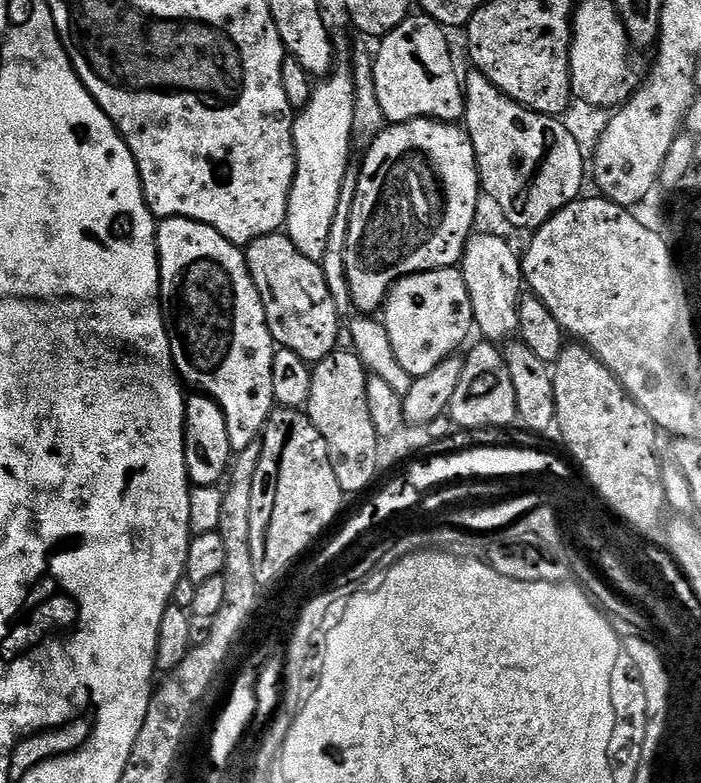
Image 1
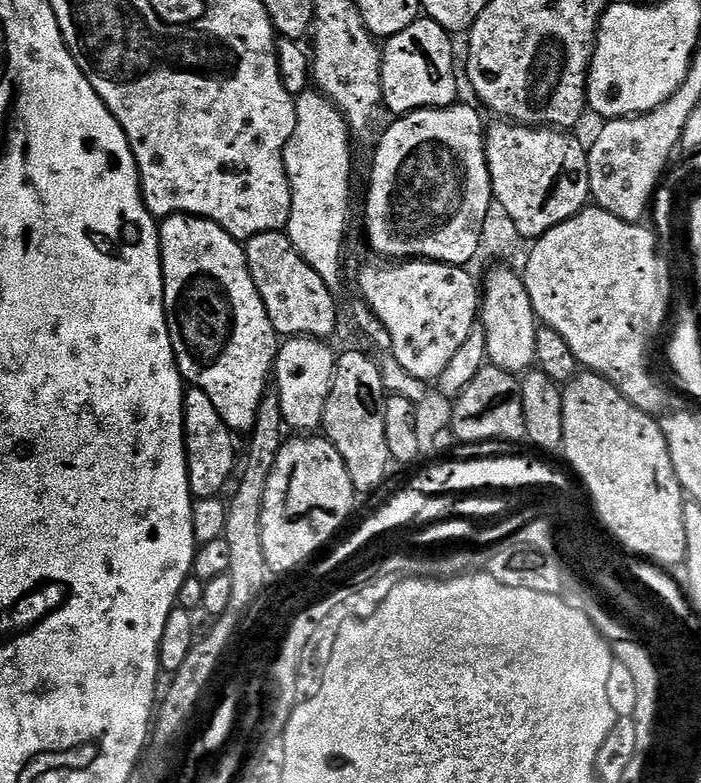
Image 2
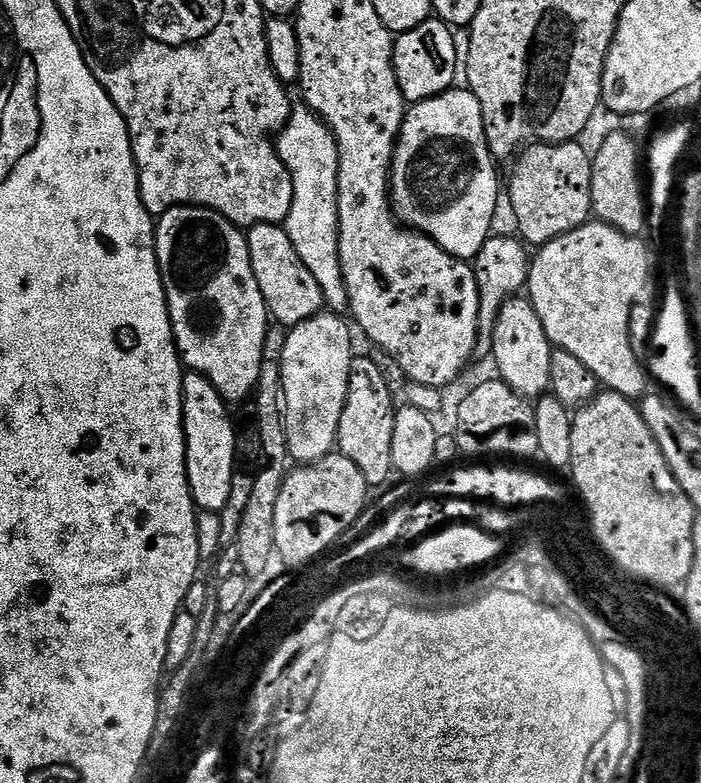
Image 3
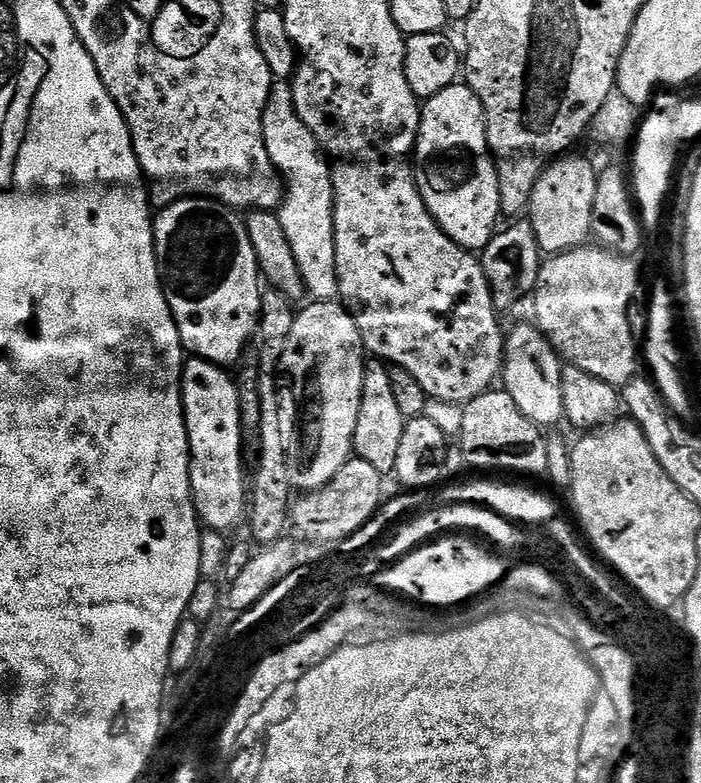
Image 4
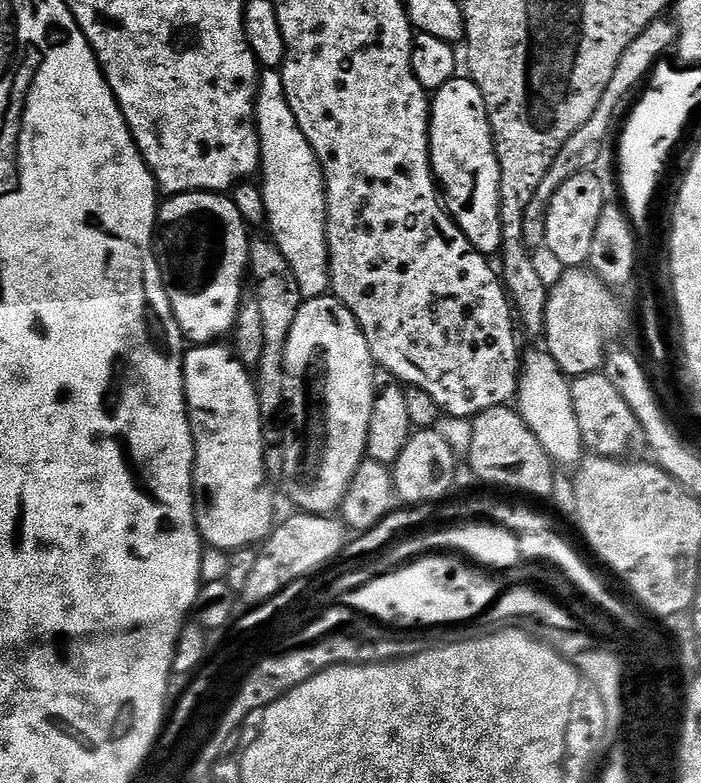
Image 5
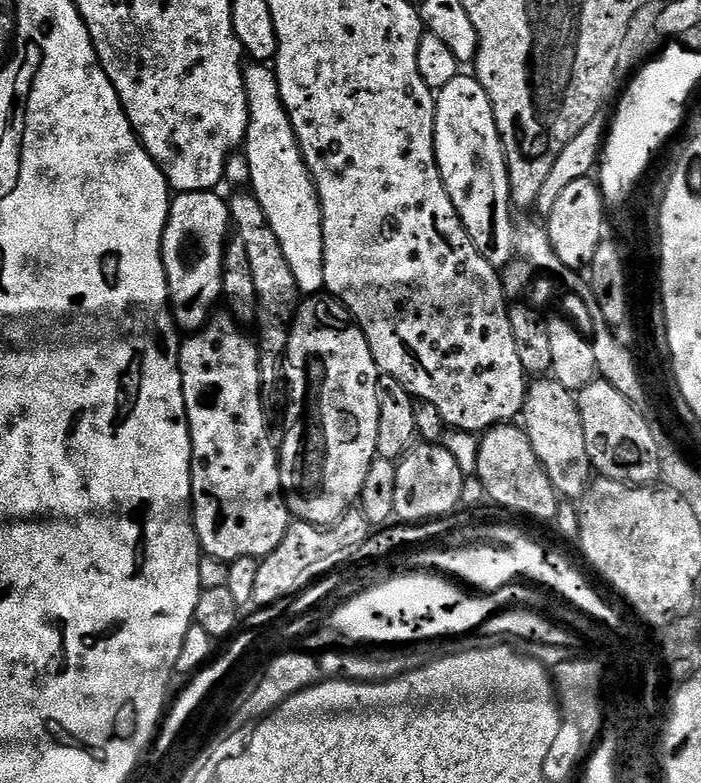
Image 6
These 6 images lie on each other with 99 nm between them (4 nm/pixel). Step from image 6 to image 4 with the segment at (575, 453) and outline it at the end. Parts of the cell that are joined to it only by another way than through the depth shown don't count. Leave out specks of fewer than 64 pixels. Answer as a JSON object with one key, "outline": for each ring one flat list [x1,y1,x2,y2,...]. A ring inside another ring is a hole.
{"outline":[[535,323,520,324,504,338,504,366,502,369,503,391,514,398,518,410,526,414,535,424,561,423,564,420,562,406,562,357,548,337,540,331]]}

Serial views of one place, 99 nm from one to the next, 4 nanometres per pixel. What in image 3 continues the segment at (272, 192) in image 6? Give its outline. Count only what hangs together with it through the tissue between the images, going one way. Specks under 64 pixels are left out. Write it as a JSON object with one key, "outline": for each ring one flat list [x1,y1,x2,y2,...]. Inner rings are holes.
{"outline":[[303,102,293,103,288,123,275,137,276,152,282,158,294,182,294,202,282,227,287,232,298,258,306,262,306,270,314,274,322,286,322,298,327,311,344,314,349,311,348,291,342,278,338,238,338,146,334,134,316,113]]}

